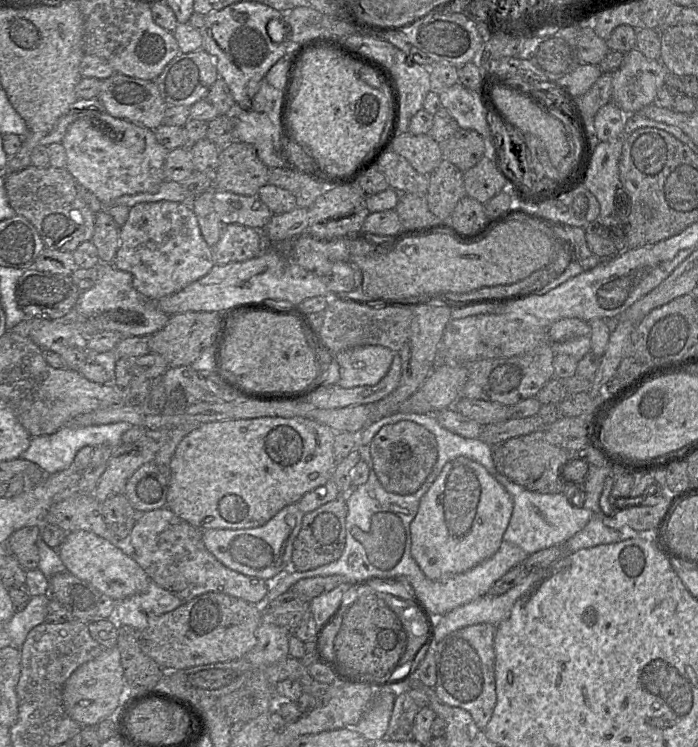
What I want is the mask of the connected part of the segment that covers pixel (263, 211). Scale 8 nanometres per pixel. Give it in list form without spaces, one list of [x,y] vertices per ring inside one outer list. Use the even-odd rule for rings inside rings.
[[[214,189],[214,209],[223,225],[241,224],[262,230],[273,216],[258,195],[244,196]]]

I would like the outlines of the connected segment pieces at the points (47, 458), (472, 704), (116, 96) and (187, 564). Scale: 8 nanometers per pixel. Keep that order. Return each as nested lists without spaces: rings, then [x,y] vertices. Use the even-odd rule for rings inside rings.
[[[117,422],[103,425],[89,425],[86,427],[65,425],[53,434],[34,437],[31,439],[28,449],[21,458],[31,461],[51,475],[73,467],[76,453],[85,446],[96,447],[101,444],[109,445],[113,448],[122,444],[122,435],[132,427],[127,422]]]
[[[475,624],[456,630],[436,644],[436,684],[439,700],[470,713],[476,726],[485,729],[496,705],[494,637],[496,626]]]
[[[114,73],[101,80],[101,91],[97,97],[111,116],[128,120],[150,130],[155,130],[163,124],[164,114],[168,106],[153,80],[130,77],[122,73]]]
[[[167,506],[139,513],[127,538],[126,551],[160,587],[183,602],[205,593],[221,593],[261,606],[269,582],[231,570],[205,547],[199,530],[173,513]]]

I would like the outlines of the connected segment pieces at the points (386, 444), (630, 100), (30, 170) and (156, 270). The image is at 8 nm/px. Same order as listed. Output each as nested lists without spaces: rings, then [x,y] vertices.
[[[399,421],[383,426],[370,443],[375,474],[382,487],[390,493],[415,493],[431,473],[438,456],[435,436],[419,424]]]
[[[639,50],[624,53],[620,68],[612,74],[612,100],[625,115],[653,103],[668,73],[661,60],[646,58]]]
[[[28,166],[8,173],[4,186],[9,205],[36,229],[46,249],[71,252],[83,242],[91,241],[96,213],[83,199],[83,187],[66,168]]]
[[[171,201],[139,203],[130,208],[128,219],[120,227],[119,235],[119,248],[112,264],[118,270],[130,273],[134,288],[153,301],[182,290],[205,276],[216,264],[212,248],[204,240],[190,204]]]

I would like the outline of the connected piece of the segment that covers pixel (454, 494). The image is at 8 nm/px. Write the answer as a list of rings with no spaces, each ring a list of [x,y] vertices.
[[[467,457],[451,460],[420,500],[417,514],[410,524],[411,555],[424,575],[432,581],[466,572],[497,552],[512,511],[511,495],[481,464]]]

